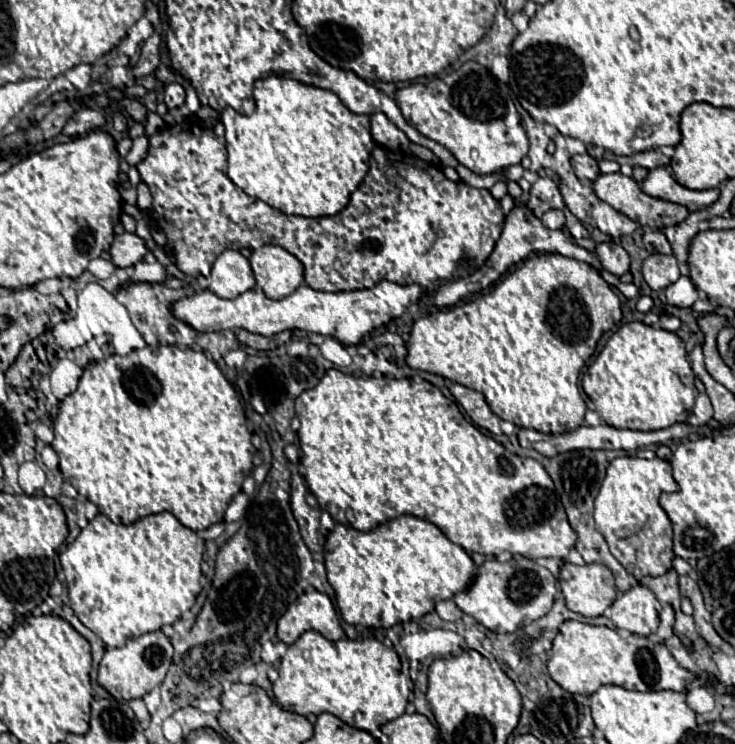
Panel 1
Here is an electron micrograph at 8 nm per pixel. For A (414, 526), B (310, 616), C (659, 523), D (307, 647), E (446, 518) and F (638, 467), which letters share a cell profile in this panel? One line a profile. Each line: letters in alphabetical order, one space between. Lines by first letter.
A
B
C F
D
E

